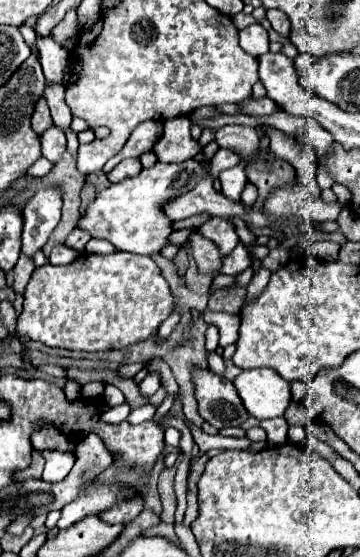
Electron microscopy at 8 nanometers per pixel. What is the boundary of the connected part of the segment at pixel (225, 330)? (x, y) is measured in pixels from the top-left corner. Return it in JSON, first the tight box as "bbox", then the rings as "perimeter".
{"bbox":[204,310,240,348],"perimeter":[[[206,310],[204,318],[206,318],[208,324],[216,324],[220,328],[218,346],[224,348],[238,338],[238,328],[240,328],[240,318],[238,316],[230,316],[230,314],[224,314],[224,312],[216,314],[216,312]]]}

